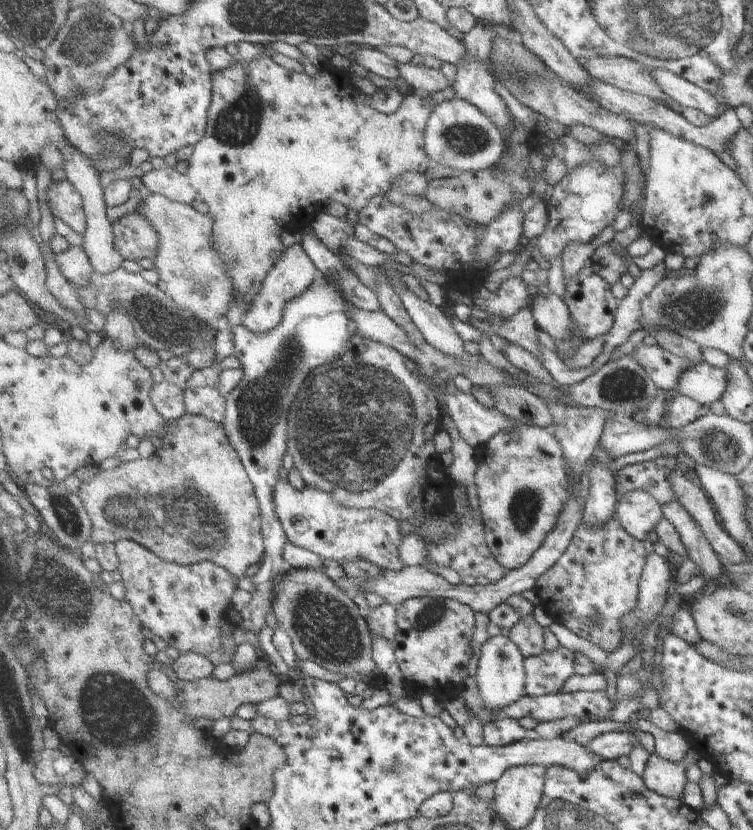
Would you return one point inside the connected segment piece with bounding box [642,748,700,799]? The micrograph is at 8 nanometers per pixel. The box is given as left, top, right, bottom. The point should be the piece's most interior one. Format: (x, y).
(669, 779)

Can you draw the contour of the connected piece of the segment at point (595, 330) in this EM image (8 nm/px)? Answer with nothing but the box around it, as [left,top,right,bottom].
[563,264,619,339]

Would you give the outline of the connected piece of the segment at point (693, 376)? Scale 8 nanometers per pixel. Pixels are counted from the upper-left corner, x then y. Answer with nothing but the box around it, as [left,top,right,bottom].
[676,362,726,407]

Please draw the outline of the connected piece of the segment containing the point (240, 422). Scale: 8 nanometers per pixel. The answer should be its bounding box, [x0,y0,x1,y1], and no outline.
[223,276,357,589]

